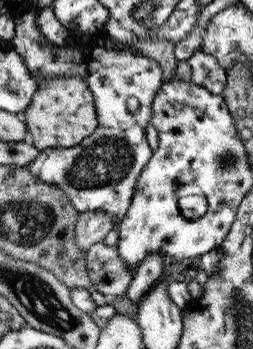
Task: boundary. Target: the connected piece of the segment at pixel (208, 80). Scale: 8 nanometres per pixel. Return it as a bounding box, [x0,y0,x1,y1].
[187,49,227,94]

